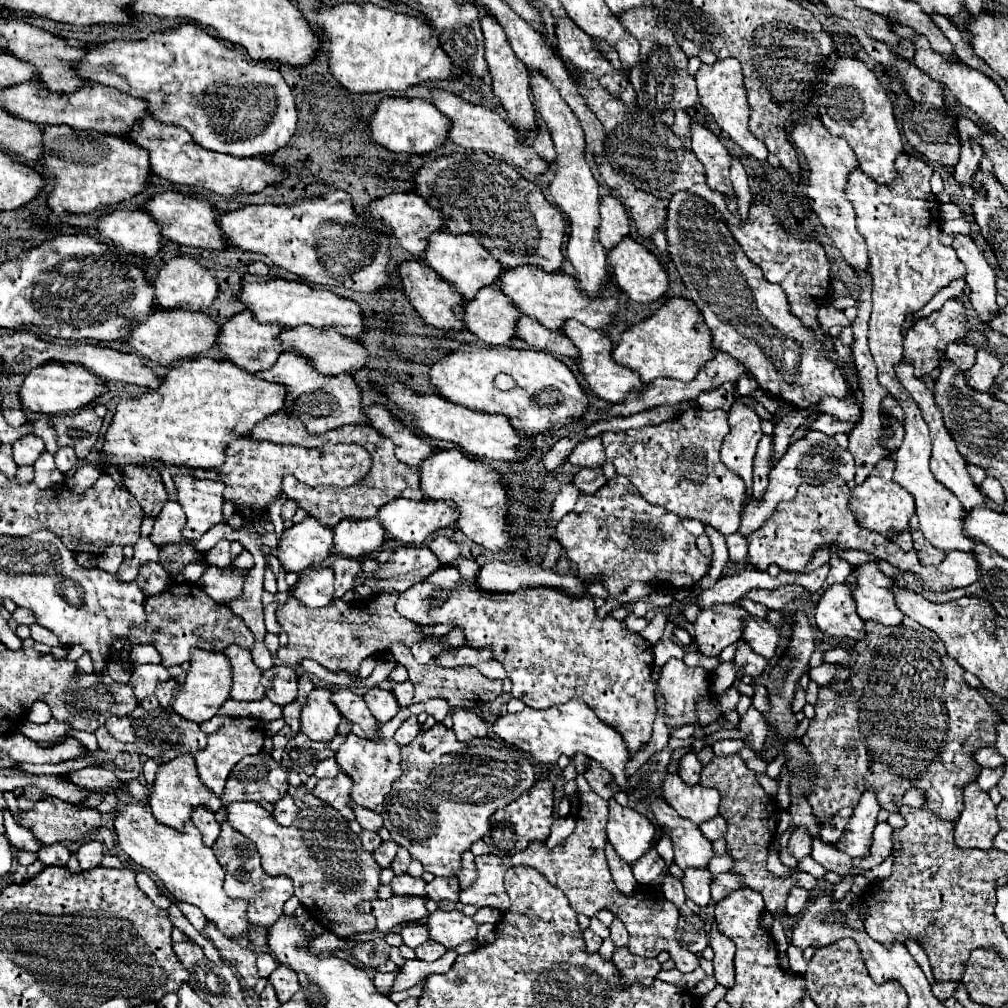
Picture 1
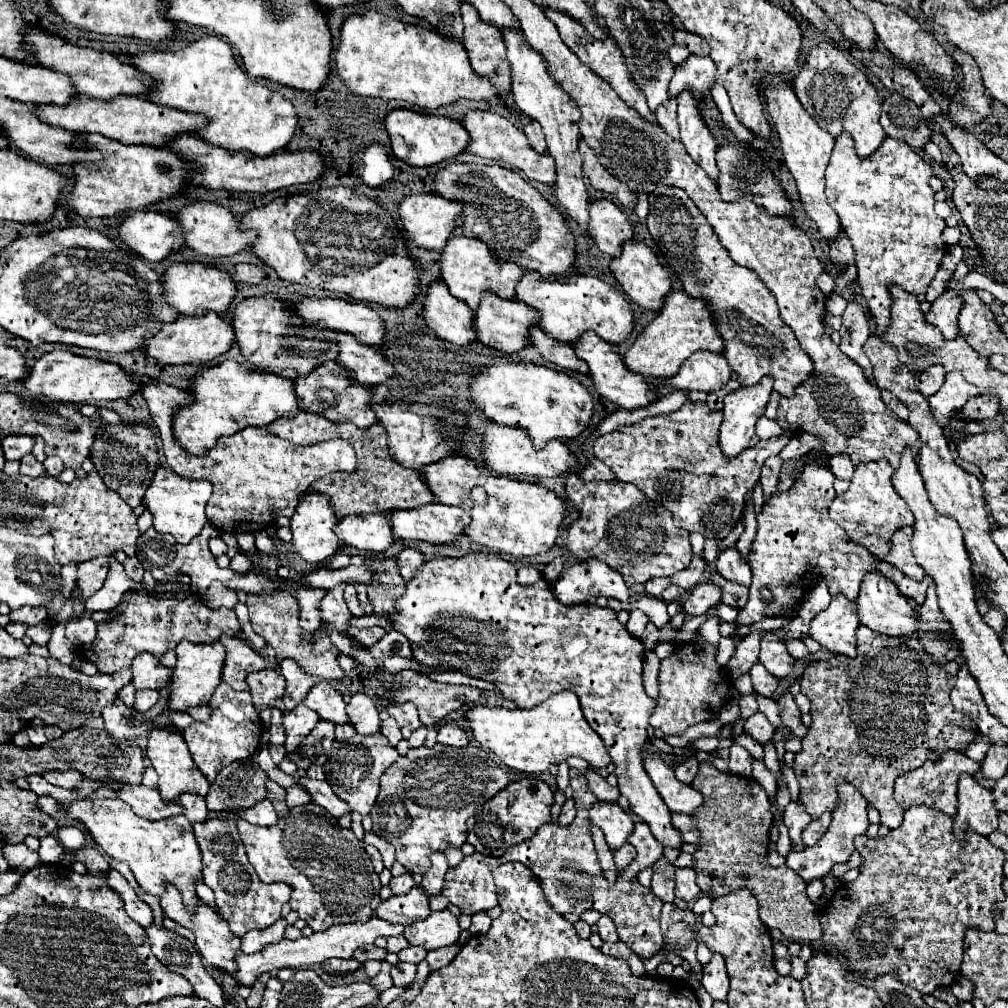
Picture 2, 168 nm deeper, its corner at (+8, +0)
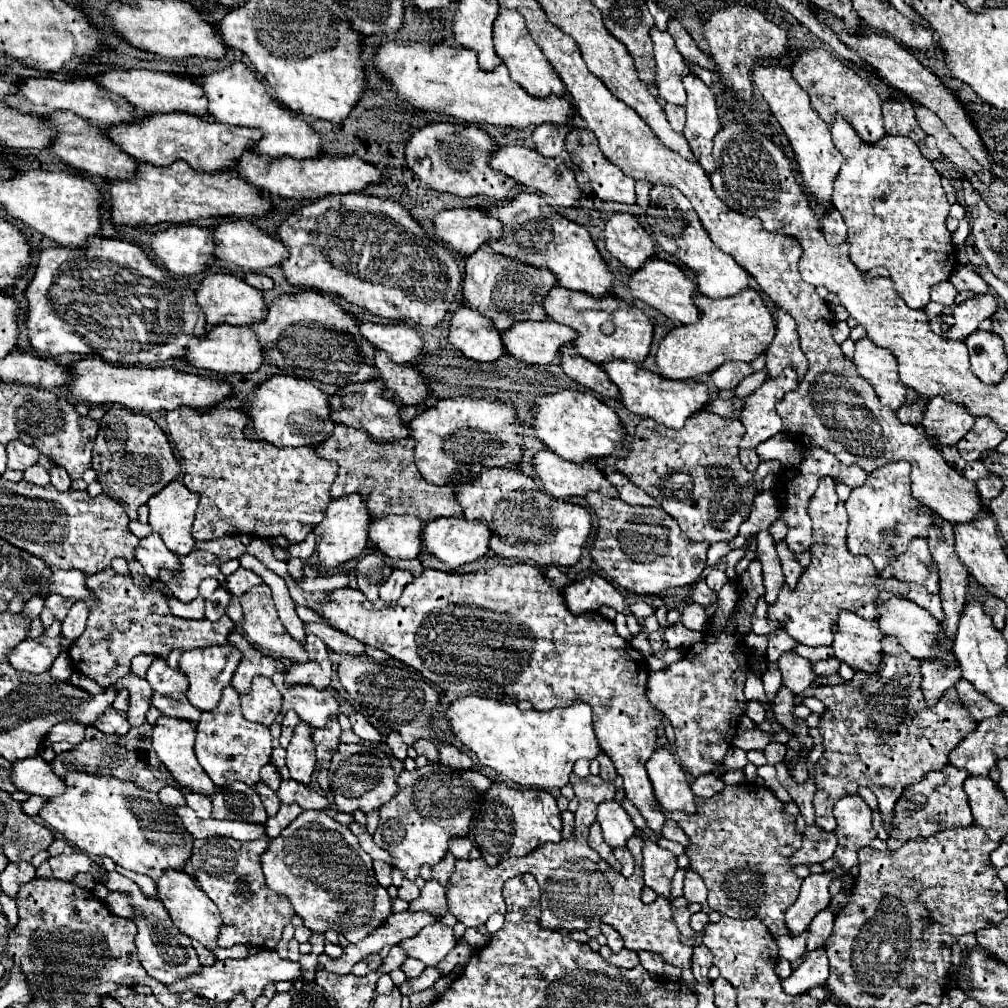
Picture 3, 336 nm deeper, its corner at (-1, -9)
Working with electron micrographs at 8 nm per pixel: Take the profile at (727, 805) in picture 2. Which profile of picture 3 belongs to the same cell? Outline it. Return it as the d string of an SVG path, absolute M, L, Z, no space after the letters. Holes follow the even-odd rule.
M742 782L736 786L726 786L722 794L716 794L710 800L696 798L696 814L692 816L682 812L666 812L660 806L658 810L686 832L690 844L684 850L690 858L690 868L698 872L708 886L708 906L712 910L744 920L758 916L774 938L788 932L784 926L784 912L794 904L802 878L794 874L792 864L786 858L790 858L802 846L802 834L796 832L796 820L784 812L784 804L774 796L772 790L752 782Z

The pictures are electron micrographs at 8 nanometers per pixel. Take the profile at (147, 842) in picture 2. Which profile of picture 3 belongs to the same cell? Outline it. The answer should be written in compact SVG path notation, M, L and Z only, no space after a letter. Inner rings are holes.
M70 772L62 780L66 784L66 792L62 796L48 798L42 810L38 812L38 816L44 820L48 828L56 830L60 836L64 836L68 842L78 846L82 852L88 852L90 856L98 856L98 858L108 856L122 868L146 874L152 880L158 880L166 868L176 868L176 870L184 868L184 862L190 858L192 852L192 836L184 830L182 820L174 814L174 808L164 806L158 794L146 792L130 780L118 780L114 776L102 776L102 774Z

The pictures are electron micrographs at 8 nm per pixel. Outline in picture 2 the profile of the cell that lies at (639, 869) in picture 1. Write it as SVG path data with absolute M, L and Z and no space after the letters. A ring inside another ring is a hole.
M625 843L625 847L613 851L613 857L615 857L615 865L617 865L617 869L623 871L623 869L629 867L629 863L637 857L637 851L635 851L635 847L633 847L631 843Z

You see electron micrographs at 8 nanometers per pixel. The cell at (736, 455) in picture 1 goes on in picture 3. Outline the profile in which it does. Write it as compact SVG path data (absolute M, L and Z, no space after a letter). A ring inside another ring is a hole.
M784 368L778 378L768 378L758 390L746 396L746 404L742 410L742 424L746 428L746 436L740 442L740 448L756 448L760 442L782 432L782 420L776 412L776 402L798 388L798 376L794 368Z

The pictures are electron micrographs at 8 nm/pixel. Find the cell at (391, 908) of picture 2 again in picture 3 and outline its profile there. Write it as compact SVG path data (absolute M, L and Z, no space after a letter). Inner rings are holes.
M432 878L426 882L426 886L422 888L422 894L410 902L410 910L418 912L418 910L426 910L430 912L434 918L442 918L448 912L448 904L446 904L446 894L444 888Z

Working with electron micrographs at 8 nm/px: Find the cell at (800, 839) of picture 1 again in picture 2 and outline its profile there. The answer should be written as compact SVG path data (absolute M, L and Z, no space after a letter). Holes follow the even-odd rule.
M789 803L783 815L783 823L789 829L789 837L795 845L797 851L805 849L805 843L801 843L801 831L805 831L805 827L811 823L811 817L805 813L805 807L801 803Z

